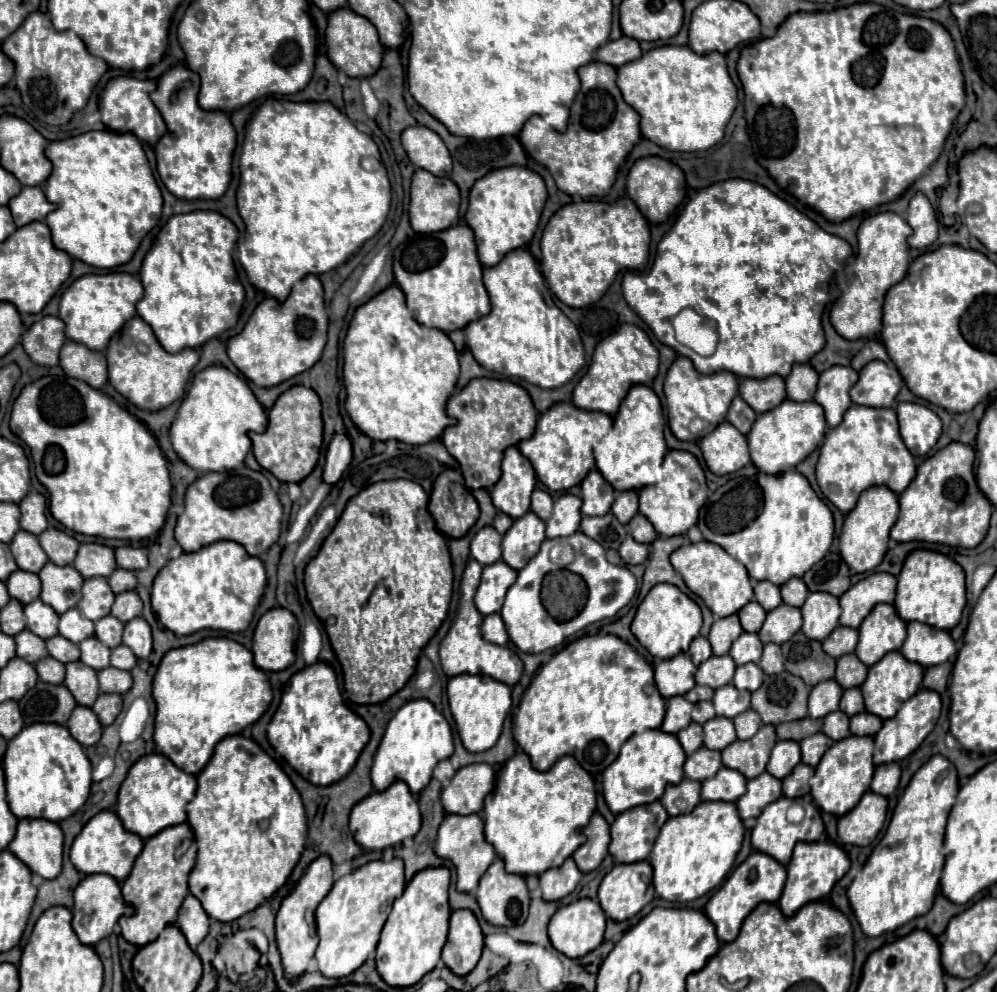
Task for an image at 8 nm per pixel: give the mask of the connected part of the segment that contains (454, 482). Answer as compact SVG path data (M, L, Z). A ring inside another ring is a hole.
M444 470L436 478L432 494L430 494L428 510L436 520L436 528L450 538L462 538L478 520L478 504L476 504L474 496L470 496L470 490L464 486L462 474L456 470Z

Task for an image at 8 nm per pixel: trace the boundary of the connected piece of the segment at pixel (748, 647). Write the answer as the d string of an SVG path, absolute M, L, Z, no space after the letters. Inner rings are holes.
M742 632L740 638L732 644L730 648L730 656L736 662L736 666L748 664L748 662L758 662L762 656L762 642L758 638L758 634L750 634L750 632Z

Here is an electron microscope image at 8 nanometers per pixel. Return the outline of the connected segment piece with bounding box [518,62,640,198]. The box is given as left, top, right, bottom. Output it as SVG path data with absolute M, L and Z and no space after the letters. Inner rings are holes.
M590 62L578 70L582 88L570 108L566 132L552 130L540 116L532 116L518 134L524 150L546 166L556 186L570 196L606 196L616 180L616 172L640 140L640 116L628 106L616 86L616 70L604 62Z

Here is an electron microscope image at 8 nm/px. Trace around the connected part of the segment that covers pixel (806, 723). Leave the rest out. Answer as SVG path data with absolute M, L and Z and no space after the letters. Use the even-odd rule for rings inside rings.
M804 718L804 720L796 720L792 724L778 724L776 726L776 736L778 736L778 740L800 742L806 736L812 736L812 734L816 734L820 730L822 730L822 720Z

